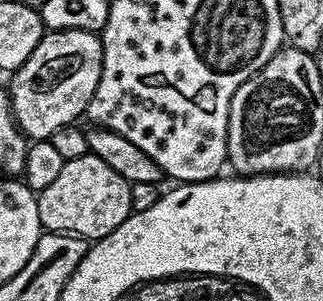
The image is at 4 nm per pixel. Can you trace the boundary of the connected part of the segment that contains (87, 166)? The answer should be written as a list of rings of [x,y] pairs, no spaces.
[[[91,154],[65,160],[58,179],[37,195],[38,214],[43,227],[50,232],[66,232],[82,236],[89,242],[101,240],[131,216],[132,185],[122,174],[116,173],[102,158]]]

